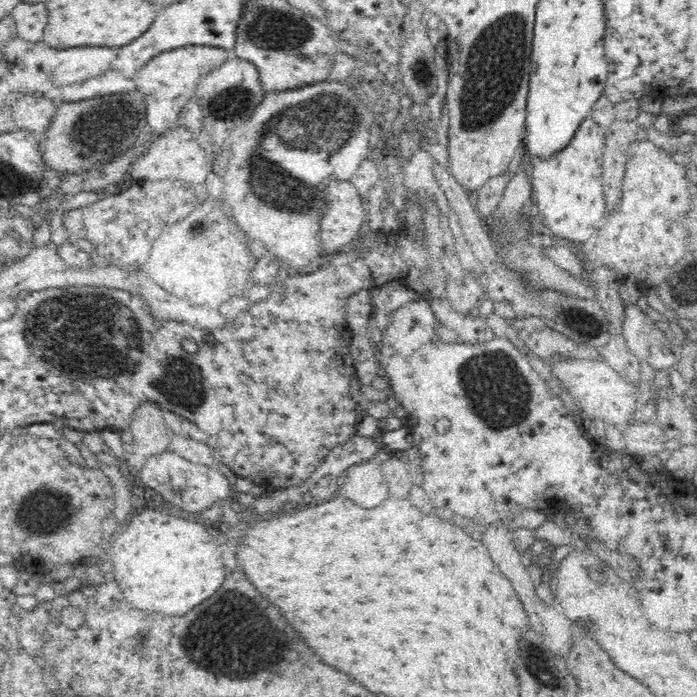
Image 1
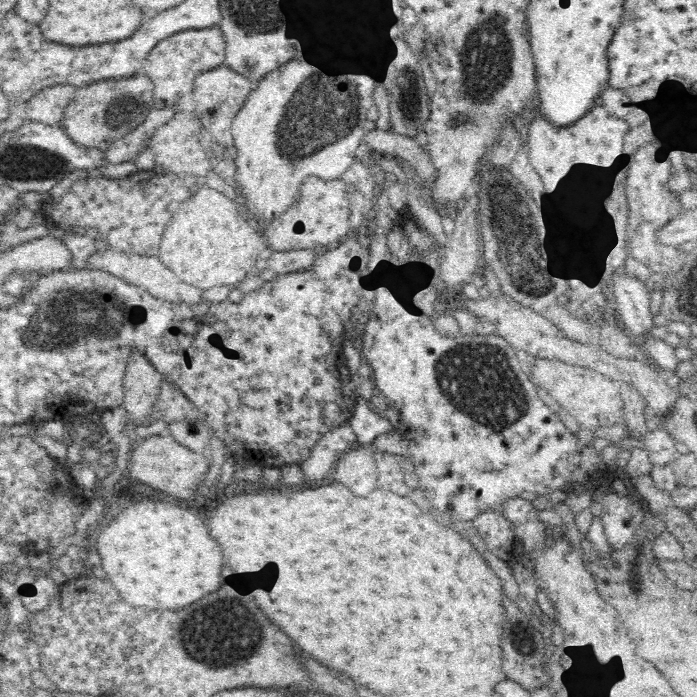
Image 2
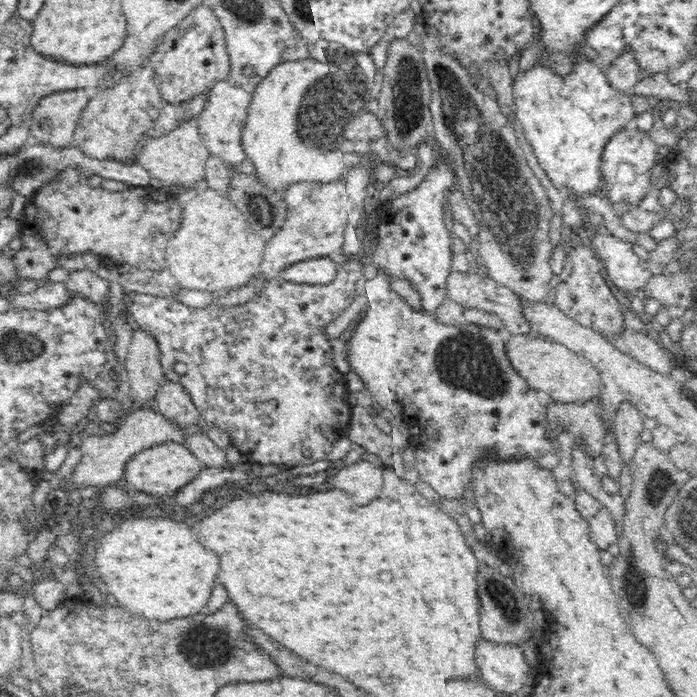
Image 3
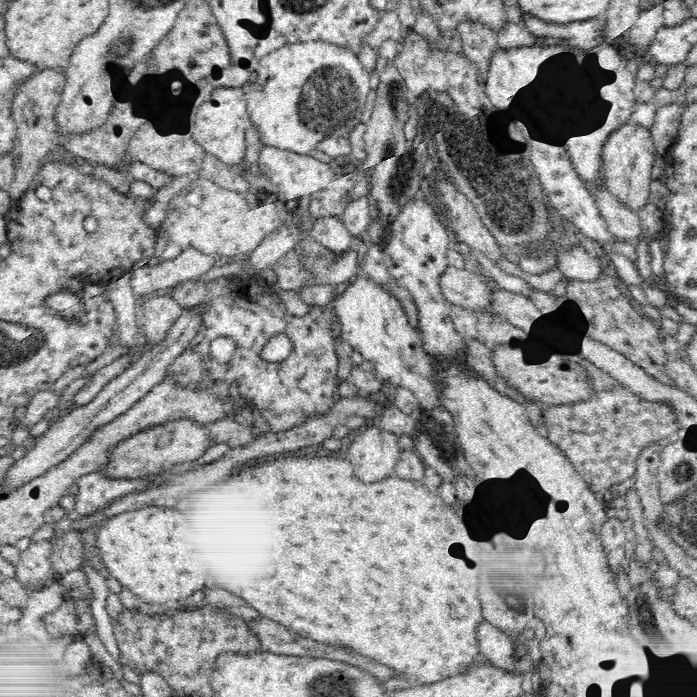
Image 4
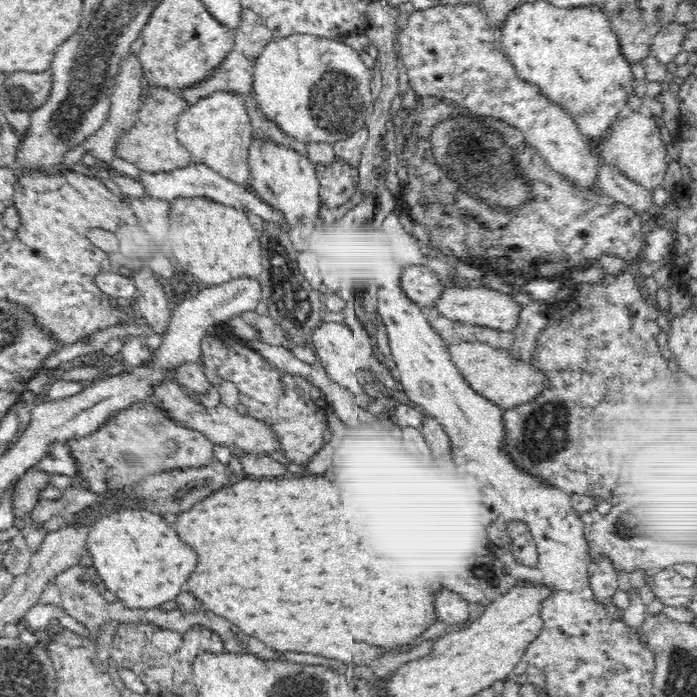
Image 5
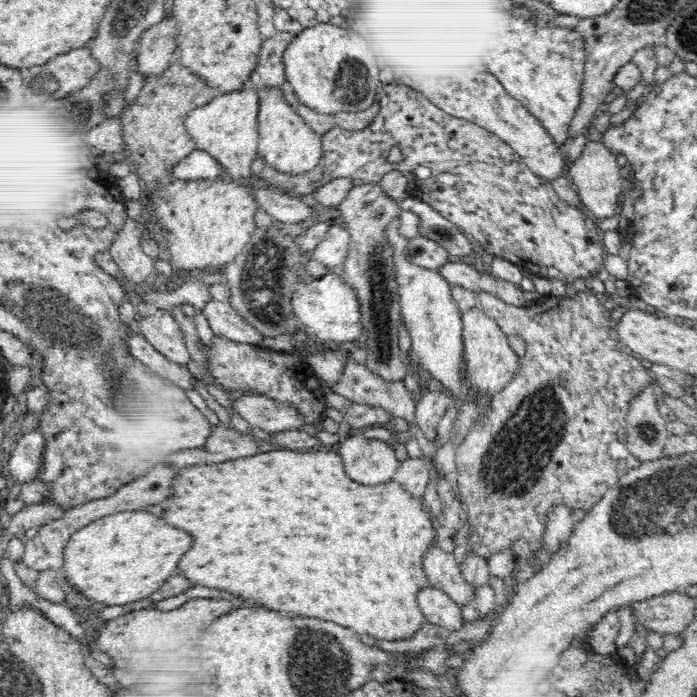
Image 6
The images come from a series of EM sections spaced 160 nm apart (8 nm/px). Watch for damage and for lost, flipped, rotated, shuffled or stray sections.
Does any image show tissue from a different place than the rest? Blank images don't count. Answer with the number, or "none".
none

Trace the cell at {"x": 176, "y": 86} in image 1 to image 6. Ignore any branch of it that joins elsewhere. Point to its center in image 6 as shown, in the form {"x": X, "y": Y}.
{"x": 222, "y": 42}

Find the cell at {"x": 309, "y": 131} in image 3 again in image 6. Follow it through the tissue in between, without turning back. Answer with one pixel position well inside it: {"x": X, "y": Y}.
{"x": 331, "y": 70}

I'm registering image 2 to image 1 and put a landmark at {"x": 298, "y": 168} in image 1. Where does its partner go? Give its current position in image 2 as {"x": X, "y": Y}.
{"x": 294, "y": 168}

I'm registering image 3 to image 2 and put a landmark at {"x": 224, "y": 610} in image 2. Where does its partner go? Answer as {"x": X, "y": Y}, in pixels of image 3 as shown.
{"x": 227, "y": 622}

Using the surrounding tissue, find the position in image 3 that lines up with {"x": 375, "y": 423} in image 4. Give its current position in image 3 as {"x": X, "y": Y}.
{"x": 367, "y": 446}

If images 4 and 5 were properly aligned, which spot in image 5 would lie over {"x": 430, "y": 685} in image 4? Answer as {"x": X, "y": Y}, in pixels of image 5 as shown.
{"x": 395, "y": 670}

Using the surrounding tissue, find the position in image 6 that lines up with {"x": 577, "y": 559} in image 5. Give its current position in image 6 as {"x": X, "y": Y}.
{"x": 586, "y": 572}

